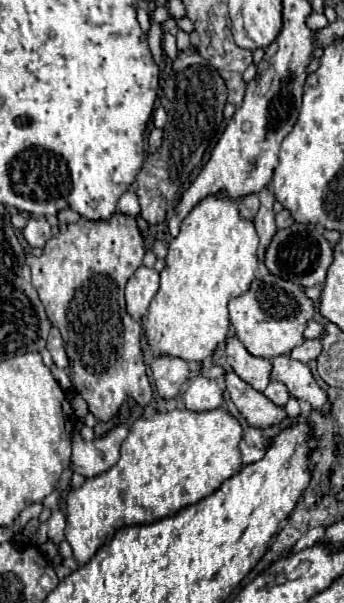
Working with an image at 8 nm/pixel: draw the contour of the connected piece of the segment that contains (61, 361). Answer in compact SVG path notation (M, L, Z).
M52 328L50 334L48 334L48 350L50 350L52 360L58 368L68 366L68 358L66 358L66 352L64 352L64 340L62 340L62 336L56 328Z

